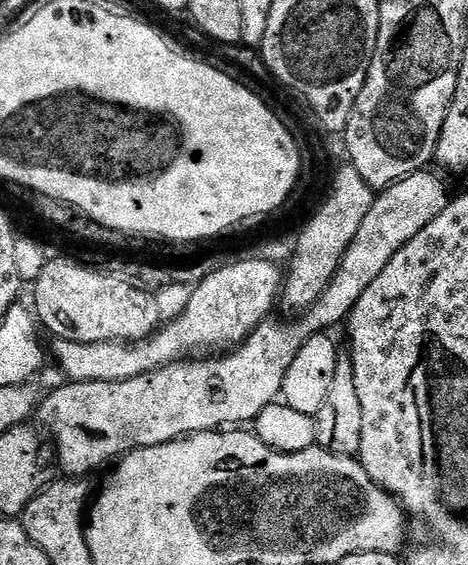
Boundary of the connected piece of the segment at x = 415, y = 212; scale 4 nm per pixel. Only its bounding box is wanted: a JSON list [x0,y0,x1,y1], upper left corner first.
[34,168,450,476]

